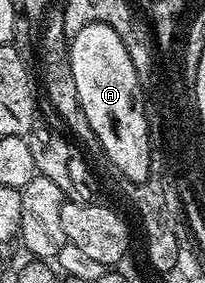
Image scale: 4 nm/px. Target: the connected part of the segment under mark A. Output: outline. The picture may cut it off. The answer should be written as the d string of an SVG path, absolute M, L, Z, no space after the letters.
M91 23L90 26L84 27L83 30L79 31L77 35L71 38L69 43L69 58L71 59L71 72L75 75L75 87L79 90L79 103L83 107L83 115L87 115L87 123L89 129L95 131L97 136L97 144L100 152L105 152L105 157L114 165L112 168L116 170L118 174L122 173L130 183L137 183L141 179L144 171L151 167L151 155L143 153L143 115L144 115L144 101L145 94L143 92L143 86L141 87L142 78L139 76L135 69L134 63L131 61L131 57L127 53L127 48L123 47L123 42L119 39L119 35L111 29L111 27L104 25L103 23Z

